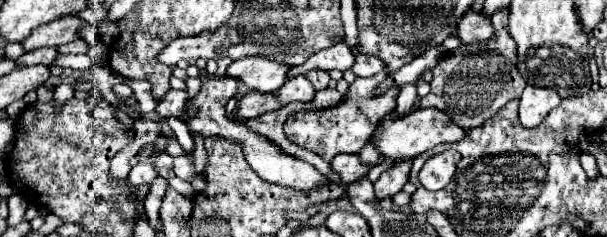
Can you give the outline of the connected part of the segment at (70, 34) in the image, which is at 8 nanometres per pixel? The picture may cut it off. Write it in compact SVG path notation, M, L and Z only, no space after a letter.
M71 16L67 20L55 20L55 24L45 24L45 28L37 28L33 36L29 36L23 46L27 50L35 50L41 46L61 46L79 38L79 29L88 25L83 18Z

